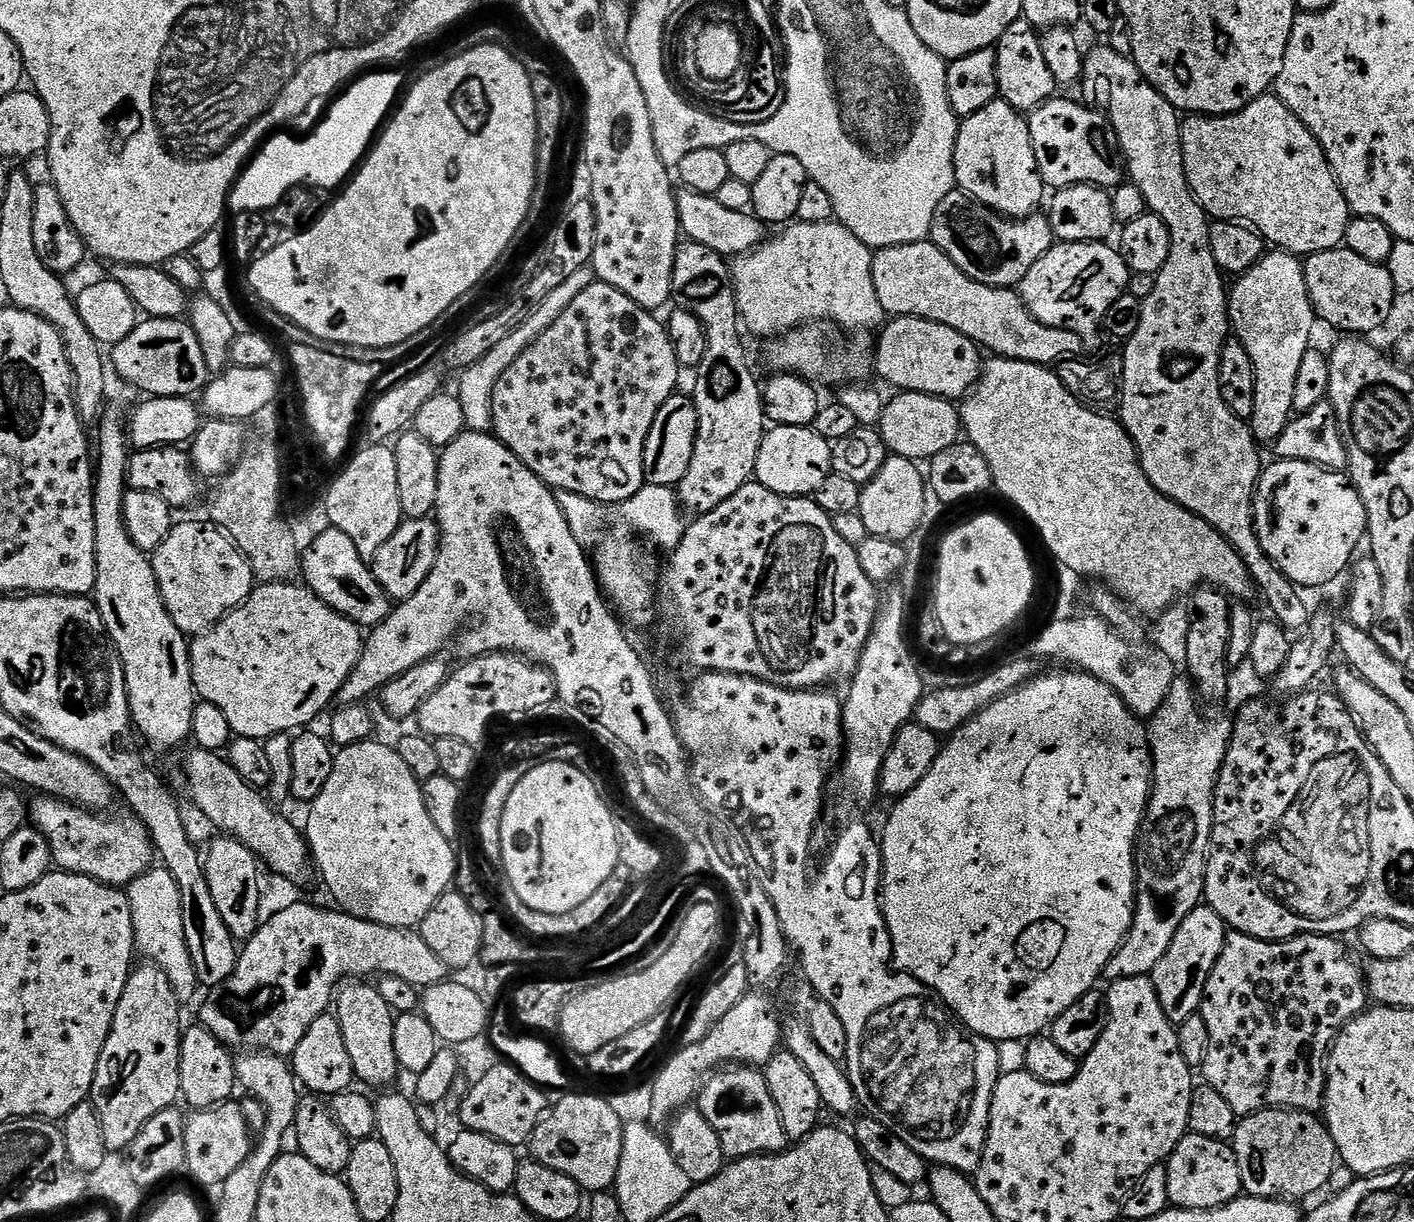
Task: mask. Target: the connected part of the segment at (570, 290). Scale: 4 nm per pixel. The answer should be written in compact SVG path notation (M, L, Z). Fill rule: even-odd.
M591 267L578 270L578 274L573 274L571 278L566 278L566 282L562 282L562 286L557 286L543 300L542 306L538 306L538 310L534 310L534 314L530 314L530 318L526 318L526 322L522 322L522 326L518 326L518 330L514 330L514 334L510 334L510 338L498 342L498 346L490 349L490 354L486 354L477 364L463 369L459 373L458 395L462 402L462 418L467 431L492 432L492 399L494 398L494 388L498 386L498 380L502 378L502 374L506 374L506 370L513 364L514 358L518 358L518 354L522 354L522 350L526 350L526 346L533 344L547 328L554 326L555 320L562 315L562 310L566 310L566 306L570 306L570 302L574 302L574 298L578 298L578 294L582 294L582 290L586 290L586 286L595 283L597 283L596 273L592 271Z

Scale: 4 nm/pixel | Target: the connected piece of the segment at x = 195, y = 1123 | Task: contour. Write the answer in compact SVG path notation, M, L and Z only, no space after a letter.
M239 1103L219 1104L216 1108L202 1108L193 1111L185 1119L186 1126L186 1165L187 1175L192 1175L200 1184L215 1189L224 1184L253 1150L254 1136L248 1131L246 1118Z

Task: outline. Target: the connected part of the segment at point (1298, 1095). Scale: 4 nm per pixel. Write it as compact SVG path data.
M1241 932L1225 939L1224 949L1204 987L1199 1015L1210 1030L1203 1083L1218 1090L1238 1118L1267 1108L1319 1113L1324 1107L1324 1074L1336 1035L1369 1007L1366 972L1331 936L1305 934L1289 940L1259 940Z

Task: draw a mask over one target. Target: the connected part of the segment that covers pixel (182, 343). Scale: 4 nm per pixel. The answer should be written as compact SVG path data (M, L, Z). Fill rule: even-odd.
M141 319L134 331L111 349L110 364L115 375L117 372L126 383L148 392L144 394L149 397L192 398L203 393L210 379L206 358L202 358L202 346L198 343L198 334L194 334L191 323L183 319Z

